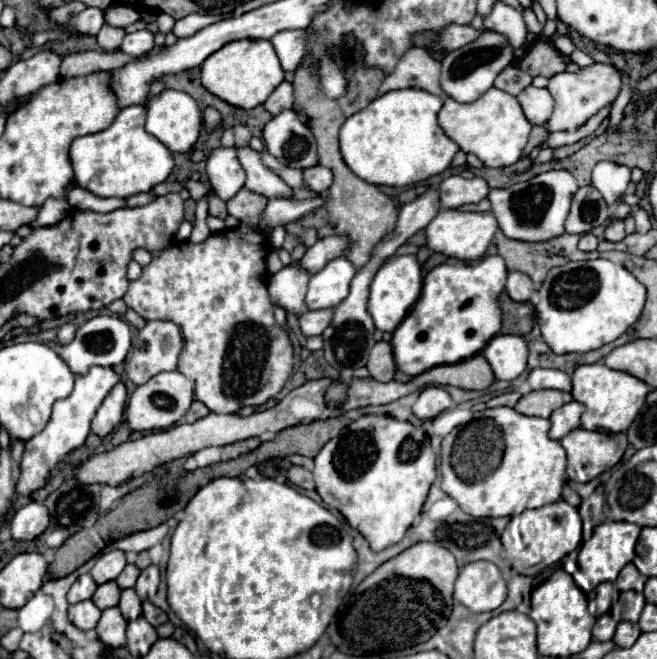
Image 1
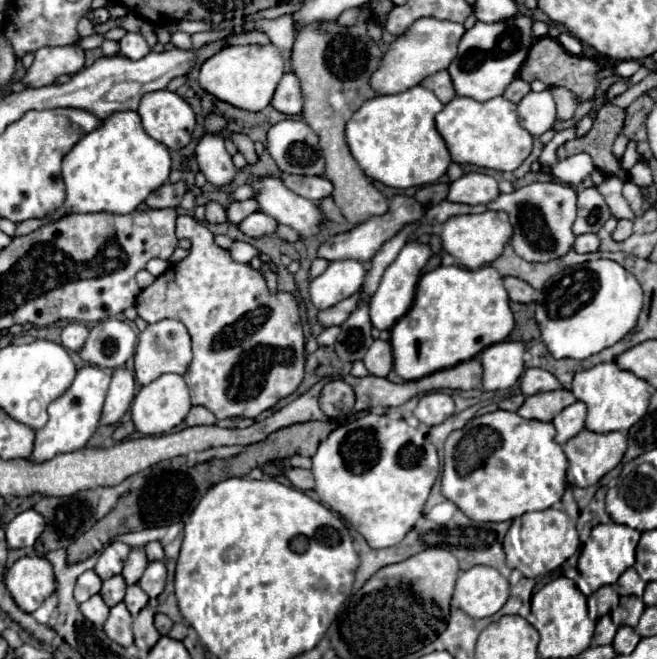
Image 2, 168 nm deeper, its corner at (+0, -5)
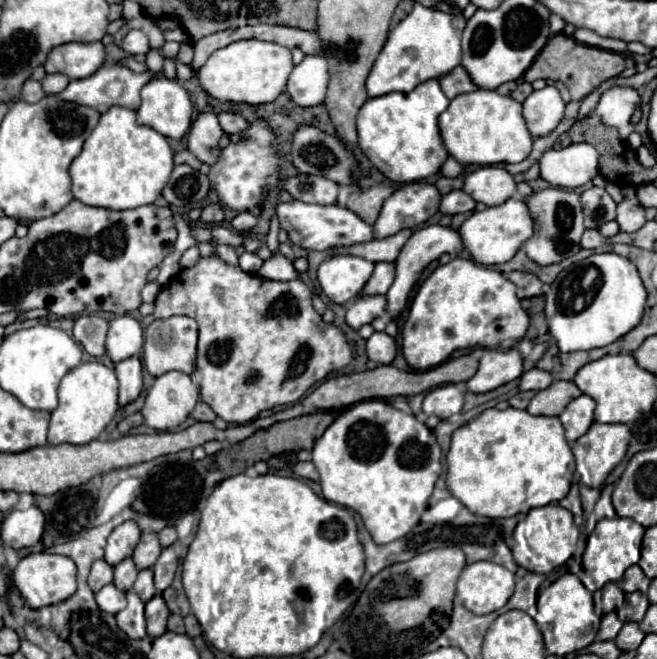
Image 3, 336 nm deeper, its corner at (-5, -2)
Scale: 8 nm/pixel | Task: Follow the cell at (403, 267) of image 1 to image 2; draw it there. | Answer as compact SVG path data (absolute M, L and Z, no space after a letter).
M416 241L404 245L404 249L398 253L396 261L384 271L384 277L380 281L380 287L378 291L374 293L372 301L370 301L370 321L376 329L392 329L394 323L406 315L406 311L410 309L412 305L412 299L414 299L414 291L416 291L416 283L420 279L420 271L422 267L426 265L426 261L430 259L430 247L428 245L420 245Z

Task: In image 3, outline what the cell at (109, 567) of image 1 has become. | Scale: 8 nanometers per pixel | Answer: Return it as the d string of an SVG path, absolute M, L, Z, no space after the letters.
M127 520L121 526L117 526L111 536L107 538L107 546L105 546L105 562L109 562L111 566L119 564L123 558L131 556L137 542L141 538L141 528L135 520Z

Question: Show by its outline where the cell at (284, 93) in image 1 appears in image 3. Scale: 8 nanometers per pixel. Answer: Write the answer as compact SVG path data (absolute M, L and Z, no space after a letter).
M305 56L289 76L287 92L299 106L317 106L325 100L329 62L323 56Z

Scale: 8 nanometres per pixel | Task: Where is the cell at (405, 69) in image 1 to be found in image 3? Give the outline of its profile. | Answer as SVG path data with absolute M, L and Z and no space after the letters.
M457 66L457 68L453 68L453 72L441 76L439 84L441 84L441 88L443 88L443 92L445 92L445 96L449 100L453 100L459 94L477 90L477 86L473 84L473 80L469 78L469 74L467 74L467 70L463 66Z

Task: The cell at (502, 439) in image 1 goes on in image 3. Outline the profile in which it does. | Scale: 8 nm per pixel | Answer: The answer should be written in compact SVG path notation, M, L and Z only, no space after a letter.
M489 408L457 428L447 452L447 490L473 514L509 518L567 496L575 472L573 452L555 416L531 416L527 410Z

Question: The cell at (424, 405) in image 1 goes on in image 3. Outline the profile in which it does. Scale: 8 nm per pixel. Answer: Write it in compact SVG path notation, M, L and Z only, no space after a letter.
M459 384L437 386L431 392L427 392L423 400L423 412L427 416L437 416L441 420L447 420L449 416L461 412L463 396L465 396L465 386Z

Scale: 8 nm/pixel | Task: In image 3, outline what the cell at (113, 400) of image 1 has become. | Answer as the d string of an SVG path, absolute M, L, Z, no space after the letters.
M139 356L117 362L115 374L119 380L119 406L125 406L133 402L143 390L143 364Z

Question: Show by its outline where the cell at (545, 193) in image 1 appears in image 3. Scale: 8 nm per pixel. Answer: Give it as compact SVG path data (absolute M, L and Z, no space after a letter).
M547 188L541 192L533 192L525 200L527 200L533 220L535 220L535 234L533 234L533 238L529 238L523 244L523 250L533 262L537 262L541 266L549 266L549 264L561 262L581 250L579 240L581 240L581 234L585 232L585 226L583 226L579 194L575 194L573 190L565 190L565 188Z

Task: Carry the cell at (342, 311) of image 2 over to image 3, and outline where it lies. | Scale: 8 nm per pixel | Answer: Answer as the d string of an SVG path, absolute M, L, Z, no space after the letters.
M379 262L375 264L375 272L365 284L361 294L385 294L395 280L395 264L393 262Z

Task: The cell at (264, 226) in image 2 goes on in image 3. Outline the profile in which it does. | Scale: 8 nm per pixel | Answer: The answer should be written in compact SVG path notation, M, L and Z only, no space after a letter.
M239 212L233 220L231 220L231 228L239 234L247 234L255 228L257 224L257 216L253 216L251 212Z

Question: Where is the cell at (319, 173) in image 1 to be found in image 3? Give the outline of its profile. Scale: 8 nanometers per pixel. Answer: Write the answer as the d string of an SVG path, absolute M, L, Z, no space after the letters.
M297 174L289 178L283 188L301 202L315 202L315 204L335 204L339 194L339 184L309 174Z

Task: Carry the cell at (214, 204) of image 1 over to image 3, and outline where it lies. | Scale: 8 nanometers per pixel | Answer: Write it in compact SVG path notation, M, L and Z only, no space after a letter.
M209 204L209 206L205 206L199 220L205 222L205 224L219 224L219 222L223 220L223 208L221 208L219 204Z

